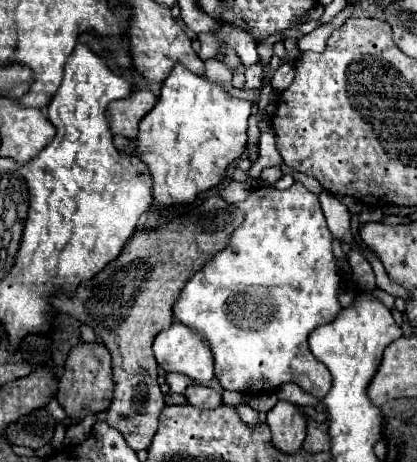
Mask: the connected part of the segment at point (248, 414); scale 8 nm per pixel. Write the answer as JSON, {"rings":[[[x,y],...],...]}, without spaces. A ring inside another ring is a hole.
{"rings":[[[249,405],[235,406],[240,418],[248,425],[255,425],[259,422],[259,412],[251,408]]]}

